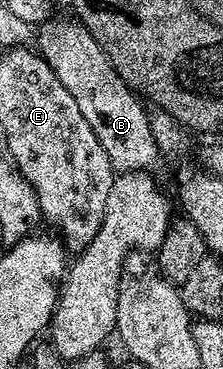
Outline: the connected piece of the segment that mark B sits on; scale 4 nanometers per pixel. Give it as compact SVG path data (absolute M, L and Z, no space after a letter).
M50 17L40 24L35 31L36 50L51 65L55 77L63 81L63 89L71 93L75 105L79 105L79 113L91 125L91 133L99 137L99 145L103 145L103 153L107 153L114 172L152 172L162 153L151 133L146 104L119 77L93 34L80 22L69 19Z

